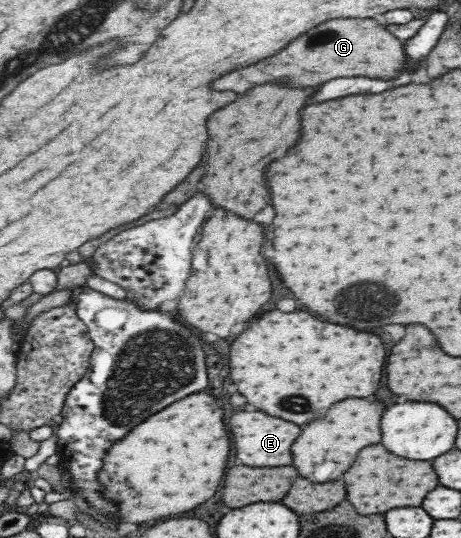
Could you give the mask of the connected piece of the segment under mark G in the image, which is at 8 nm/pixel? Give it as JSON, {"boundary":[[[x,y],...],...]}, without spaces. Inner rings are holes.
{"boundary":[[[329,19],[313,31],[307,31],[299,39],[293,39],[289,47],[277,55],[263,59],[255,65],[231,71],[221,79],[215,79],[211,87],[215,91],[235,91],[245,93],[255,85],[267,81],[283,81],[289,87],[309,87],[321,85],[337,77],[377,77],[393,79],[399,69],[405,67],[405,51],[397,37],[383,29],[375,19]],[[313,33],[313,43],[311,43]],[[313,67],[313,73],[311,73]]]}

